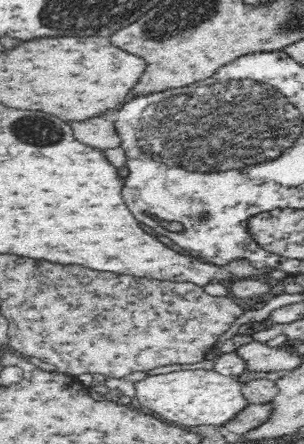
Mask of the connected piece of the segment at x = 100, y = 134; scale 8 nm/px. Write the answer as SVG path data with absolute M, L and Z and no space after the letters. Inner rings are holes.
M92 117L80 123L68 123L72 127L74 137L78 137L80 143L90 145L94 149L114 149L119 147L118 134L114 130L114 124L100 117Z

